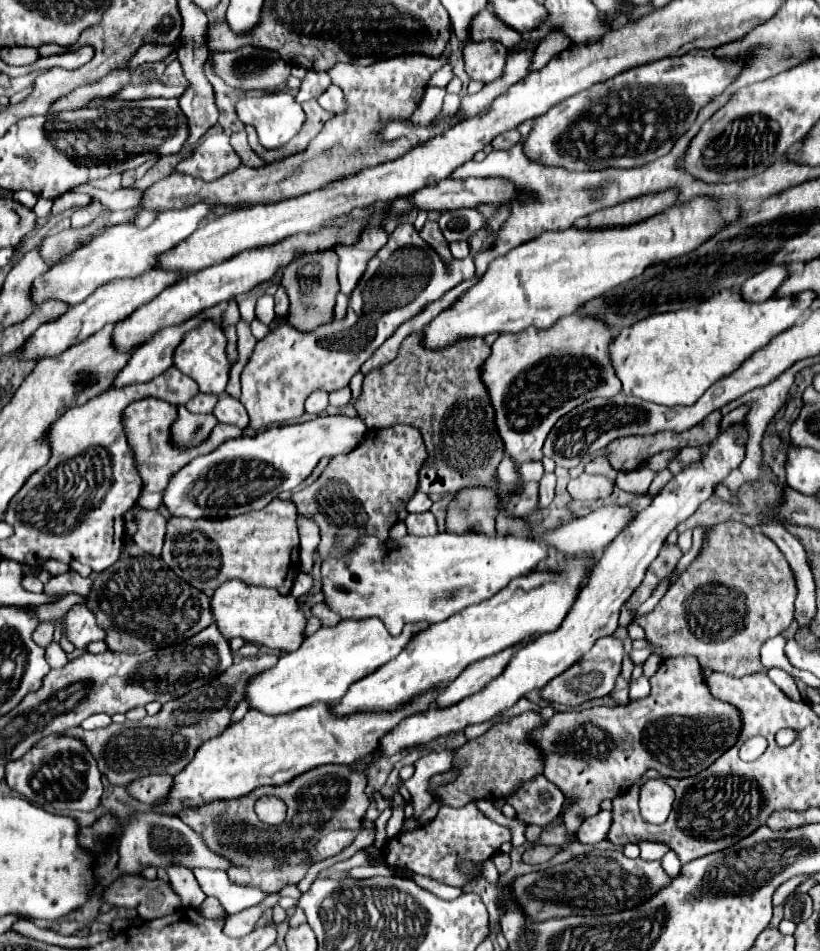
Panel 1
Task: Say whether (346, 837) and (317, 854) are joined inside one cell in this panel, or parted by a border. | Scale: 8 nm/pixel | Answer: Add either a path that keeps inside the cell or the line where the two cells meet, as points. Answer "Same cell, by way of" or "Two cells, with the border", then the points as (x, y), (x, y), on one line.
Same cell, by way of (331, 840)

